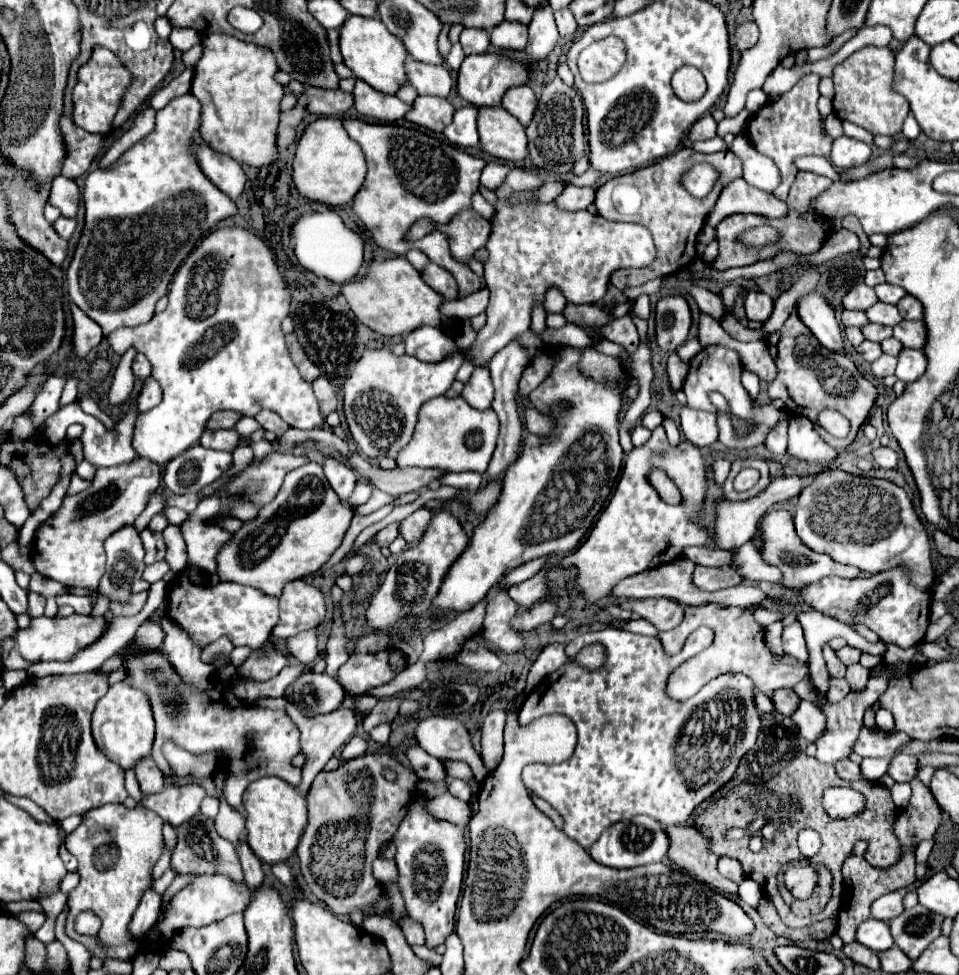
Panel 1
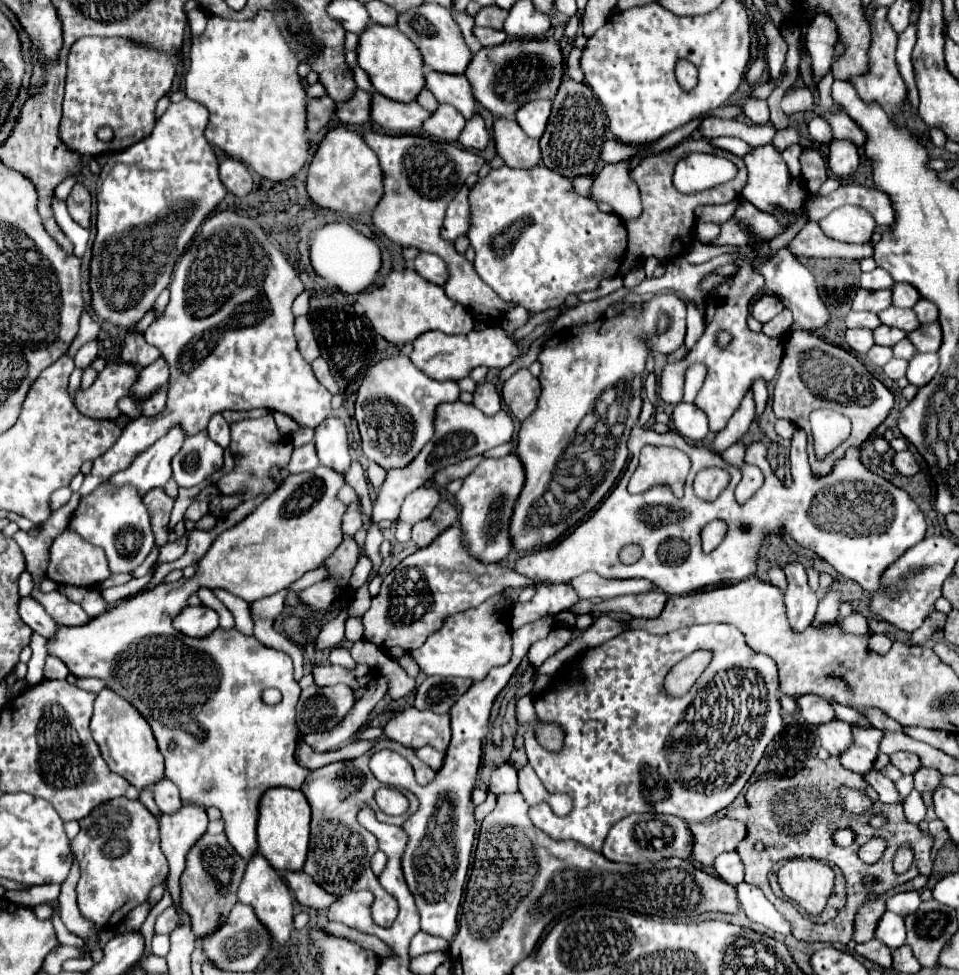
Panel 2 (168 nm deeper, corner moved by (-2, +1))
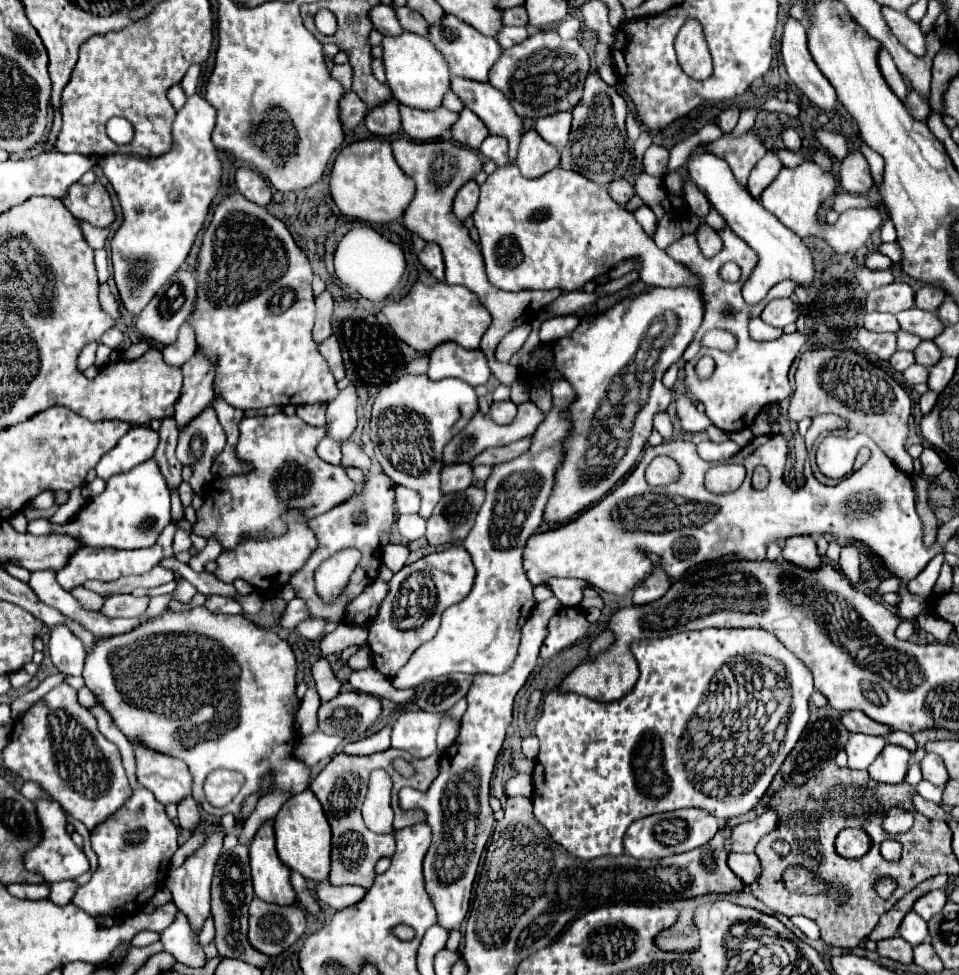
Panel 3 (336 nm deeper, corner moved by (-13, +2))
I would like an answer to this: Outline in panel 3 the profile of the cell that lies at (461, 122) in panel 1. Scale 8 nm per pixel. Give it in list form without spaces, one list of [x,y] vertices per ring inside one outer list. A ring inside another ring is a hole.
[[[489,136],[481,148],[479,148],[489,160],[493,160],[499,168],[509,164],[509,156],[507,156],[507,140],[501,140],[501,136]]]

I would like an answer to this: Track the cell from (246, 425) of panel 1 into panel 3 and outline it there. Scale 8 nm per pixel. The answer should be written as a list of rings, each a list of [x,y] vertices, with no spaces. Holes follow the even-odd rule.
[[[277,412],[275,416],[243,418],[241,436],[237,442],[237,458],[253,466],[247,474],[215,478],[203,490],[203,506],[197,510],[193,534],[217,538],[223,550],[235,548],[243,538],[267,538],[287,532],[283,514],[301,510],[305,520],[311,520],[329,508],[347,500],[355,482],[341,466],[327,464],[317,456],[317,444],[327,436],[325,428],[305,424],[299,416]]]

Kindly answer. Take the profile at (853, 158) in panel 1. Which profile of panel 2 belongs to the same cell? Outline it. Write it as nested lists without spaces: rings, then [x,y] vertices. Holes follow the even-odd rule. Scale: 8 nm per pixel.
[[[834,139],[830,143],[830,153],[828,153],[828,167],[834,177],[846,179],[852,175],[860,165],[860,149],[848,141],[848,139]]]

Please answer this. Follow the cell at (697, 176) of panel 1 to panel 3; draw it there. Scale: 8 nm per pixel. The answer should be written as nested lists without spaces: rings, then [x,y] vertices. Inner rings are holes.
[[[701,144],[691,150],[685,168],[687,168],[693,184],[707,196],[709,204],[725,218],[727,226],[759,254],[759,264],[753,270],[751,278],[743,286],[743,296],[745,296],[747,304],[757,304],[761,298],[765,298],[767,290],[773,284],[777,284],[785,278],[789,278],[795,284],[801,284],[805,288],[811,286],[811,282],[815,278],[815,266],[813,266],[813,256],[811,256],[809,248],[805,246],[805,242],[795,232],[791,232],[787,226],[783,226],[777,216],[773,216],[769,210],[765,210],[761,206],[761,202],[755,200],[749,194],[749,190],[735,180],[729,164],[723,158],[707,152]]]

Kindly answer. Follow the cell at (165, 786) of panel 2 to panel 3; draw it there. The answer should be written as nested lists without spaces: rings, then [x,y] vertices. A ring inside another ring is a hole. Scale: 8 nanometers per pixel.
[[[189,798],[189,800],[183,800],[177,808],[179,808],[179,826],[185,832],[193,832],[199,826],[199,822],[201,822],[199,804],[193,798]]]

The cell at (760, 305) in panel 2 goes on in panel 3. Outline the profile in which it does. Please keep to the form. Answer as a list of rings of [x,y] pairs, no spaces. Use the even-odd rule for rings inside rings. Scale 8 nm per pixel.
[[[781,298],[781,300],[773,300],[765,306],[763,314],[761,314],[763,322],[775,326],[775,328],[785,328],[787,324],[797,322],[799,318],[799,306],[791,300],[791,298]]]

